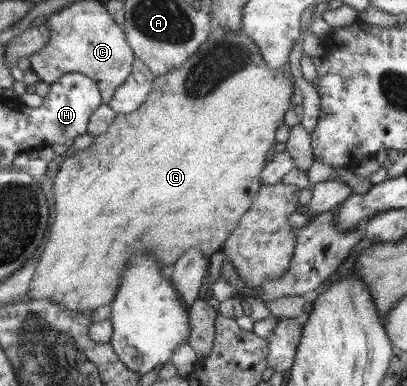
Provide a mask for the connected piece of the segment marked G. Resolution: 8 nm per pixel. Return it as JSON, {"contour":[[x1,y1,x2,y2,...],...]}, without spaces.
{"contour":[[220,27,213,29,208,35,208,39,200,45,196,54,188,58,182,66,155,77,152,90,134,112,117,113,110,122,108,130,94,136,94,142,88,148,78,150,76,155,62,161,55,180,52,182,56,207,56,217,52,228,50,228,52,236,48,236,48,242,46,242,44,254,42,254,42,262,38,262,35,269,27,301,51,300,53,304,62,305,72,312,84,313,86,317,91,318,92,312,98,306,110,306,113,302,120,279,122,279,120,272,124,272,124,264,128,264,128,256,132,256,134,252,150,250,154,257,158,258,157,262,159,262,161,270,169,272,190,248,198,248,208,257,221,251,224,242,237,228,242,215,248,211,260,190,260,174,266,166,266,154,277,142,274,134,278,127,284,124,284,114,292,108,292,100,290,101,290,98,293,97,292,84,295,82,290,70,270,69,266,59,258,51,258,45,244,31,230,31]]}

